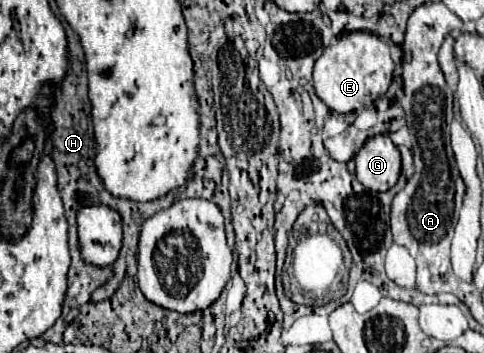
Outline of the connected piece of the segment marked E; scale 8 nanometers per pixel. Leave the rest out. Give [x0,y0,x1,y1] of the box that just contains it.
[314,31,394,113]

